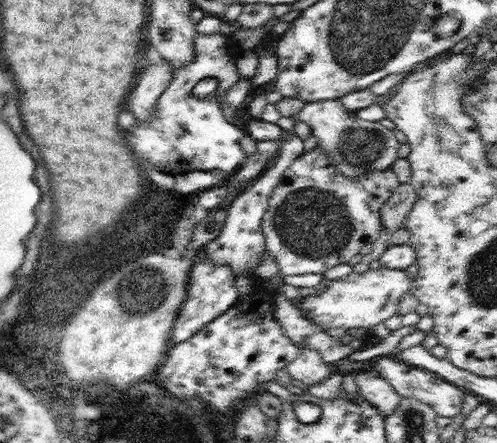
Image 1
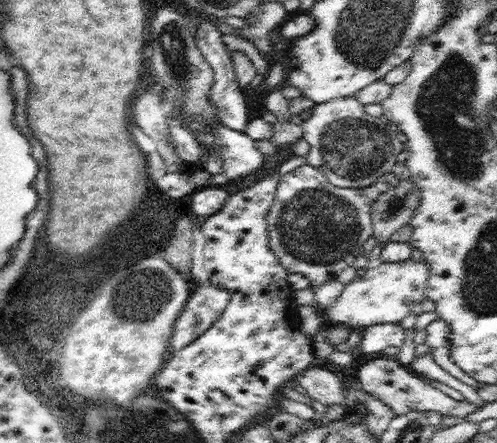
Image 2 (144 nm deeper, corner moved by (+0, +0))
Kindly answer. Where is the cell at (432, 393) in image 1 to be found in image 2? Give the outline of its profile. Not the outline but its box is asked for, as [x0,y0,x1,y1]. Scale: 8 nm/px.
[357,356,475,420]

